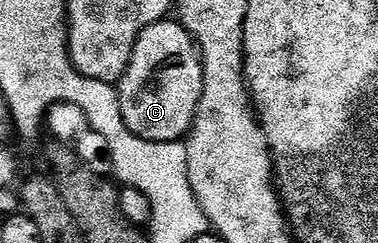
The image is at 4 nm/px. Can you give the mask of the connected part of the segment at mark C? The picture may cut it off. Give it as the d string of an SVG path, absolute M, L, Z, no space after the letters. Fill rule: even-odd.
M174 19L158 20L146 28L137 38L133 58L127 72L117 85L121 118L134 136L153 142L182 141L190 133L195 116L199 113L199 103L203 97L203 57L194 36Z

